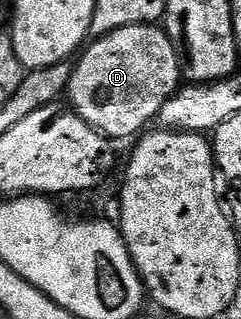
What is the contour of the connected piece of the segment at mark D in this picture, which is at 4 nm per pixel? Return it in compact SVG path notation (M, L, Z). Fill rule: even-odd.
M140 23L100 36L80 52L77 61L69 82L68 106L113 141L140 136L183 83L175 45L157 25Z

